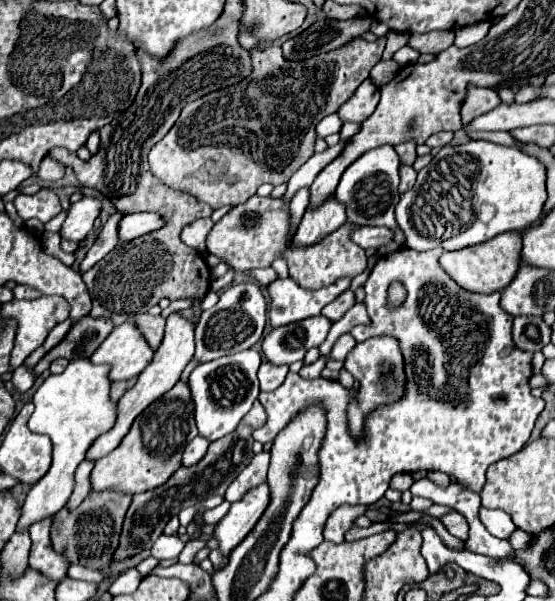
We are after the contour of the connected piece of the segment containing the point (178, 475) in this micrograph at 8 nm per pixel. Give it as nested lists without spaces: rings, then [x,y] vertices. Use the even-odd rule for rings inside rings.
[[[259,402],[253,404],[253,408],[247,412],[247,416],[239,422],[237,430],[217,442],[213,442],[207,450],[207,454],[203,456],[203,460],[199,460],[199,464],[191,466],[191,468],[179,468],[163,486],[159,488],[153,488],[151,492],[141,492],[141,494],[135,494],[133,496],[133,502],[129,506],[129,512],[125,516],[125,524],[123,524],[123,532],[121,532],[121,538],[119,538],[119,548],[111,560],[113,562],[121,562],[121,560],[127,560],[131,556],[137,556],[139,552],[143,550],[149,550],[155,540],[163,534],[163,528],[165,524],[177,516],[183,508],[189,508],[189,506],[195,506],[197,502],[209,498],[209,496],[223,496],[227,486],[237,478],[237,474],[251,462],[253,458],[253,452],[251,452],[251,446],[253,446],[253,438],[251,438],[251,432],[255,428],[259,428],[263,422],[265,422],[265,410]]]

